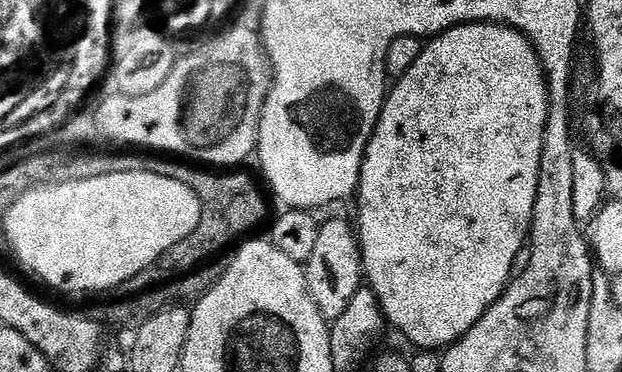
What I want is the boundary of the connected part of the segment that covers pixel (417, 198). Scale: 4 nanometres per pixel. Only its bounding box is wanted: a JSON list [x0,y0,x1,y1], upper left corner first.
[355,22,549,350]

